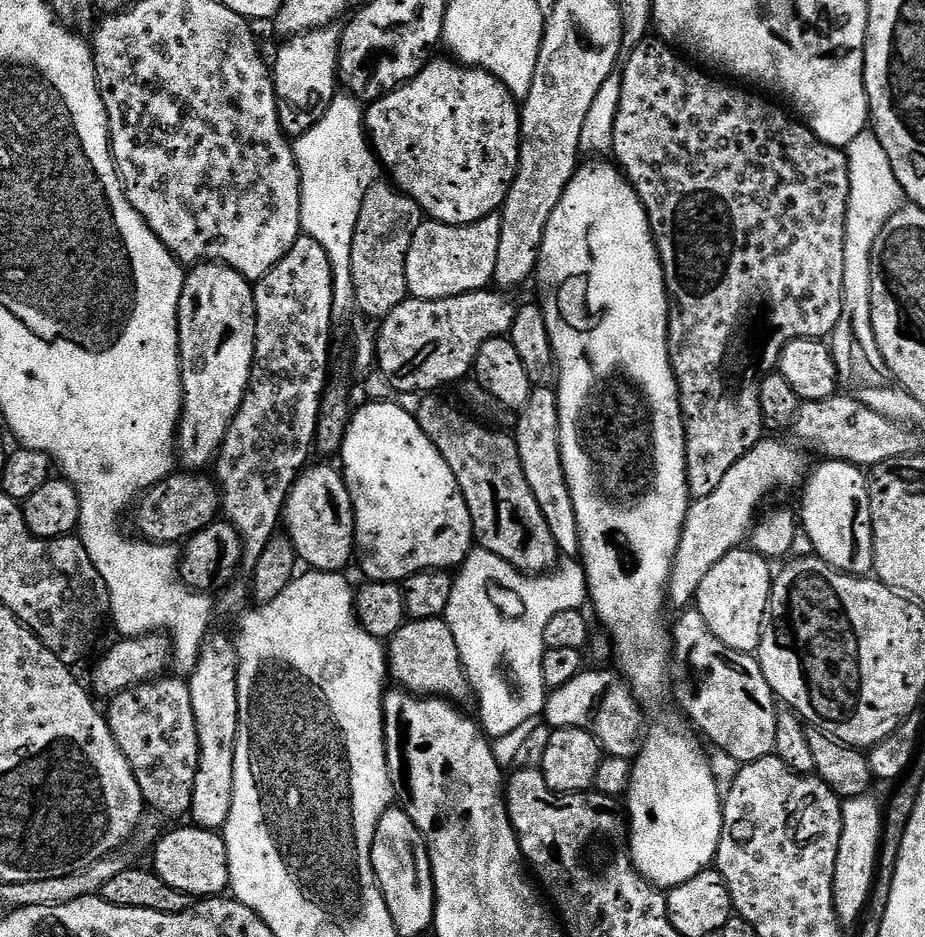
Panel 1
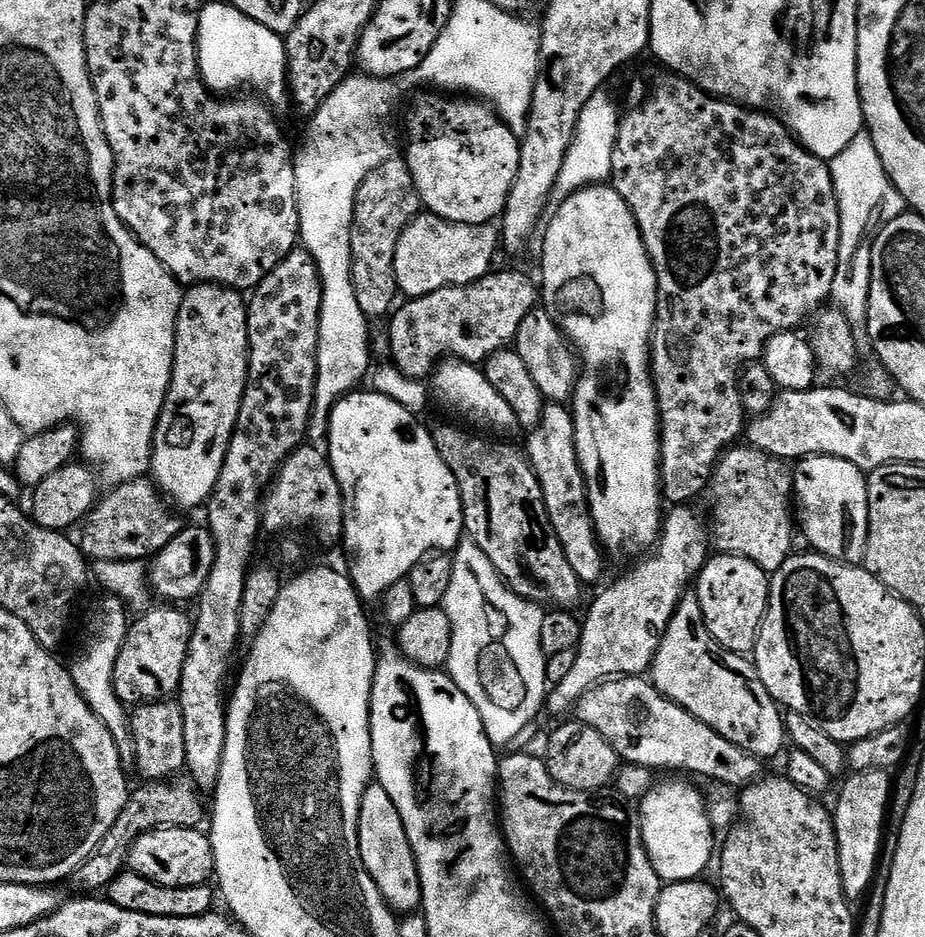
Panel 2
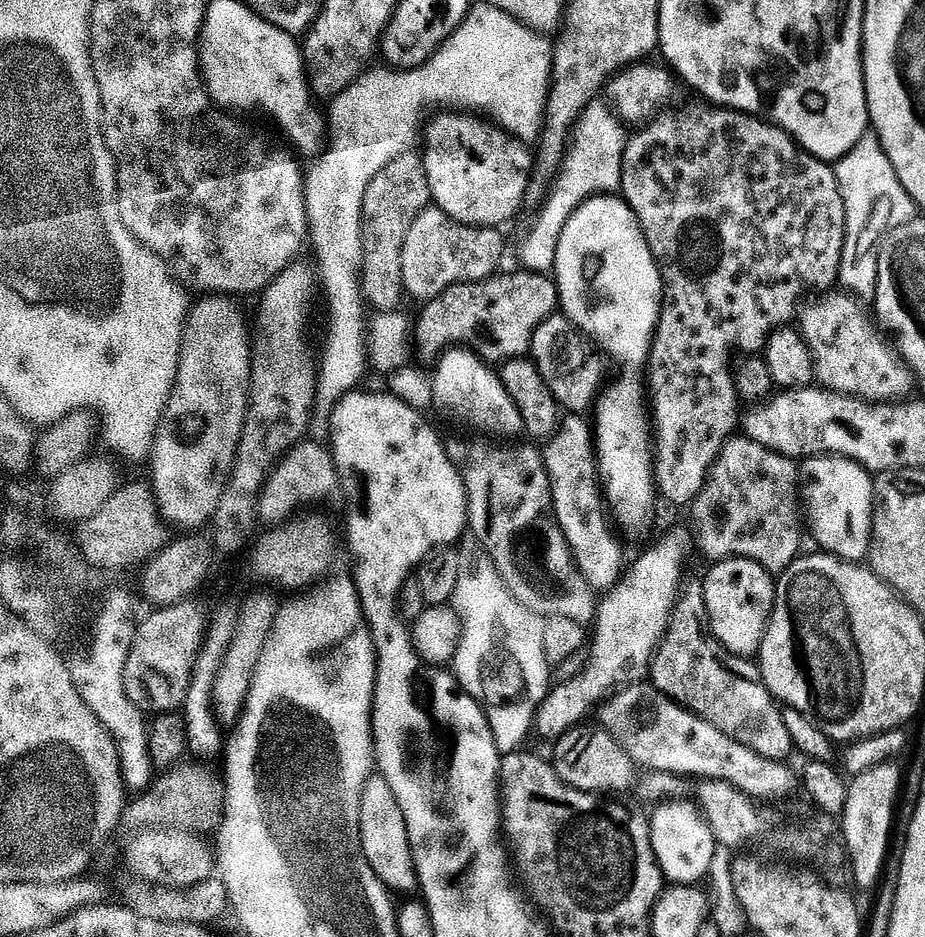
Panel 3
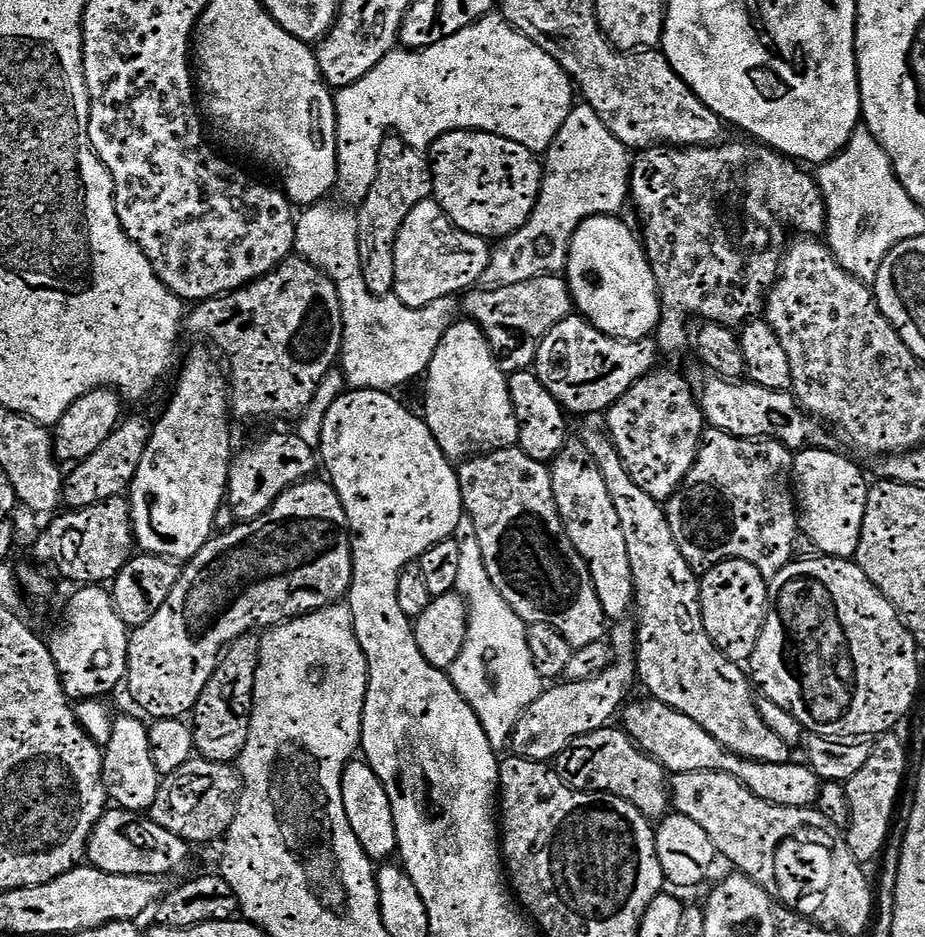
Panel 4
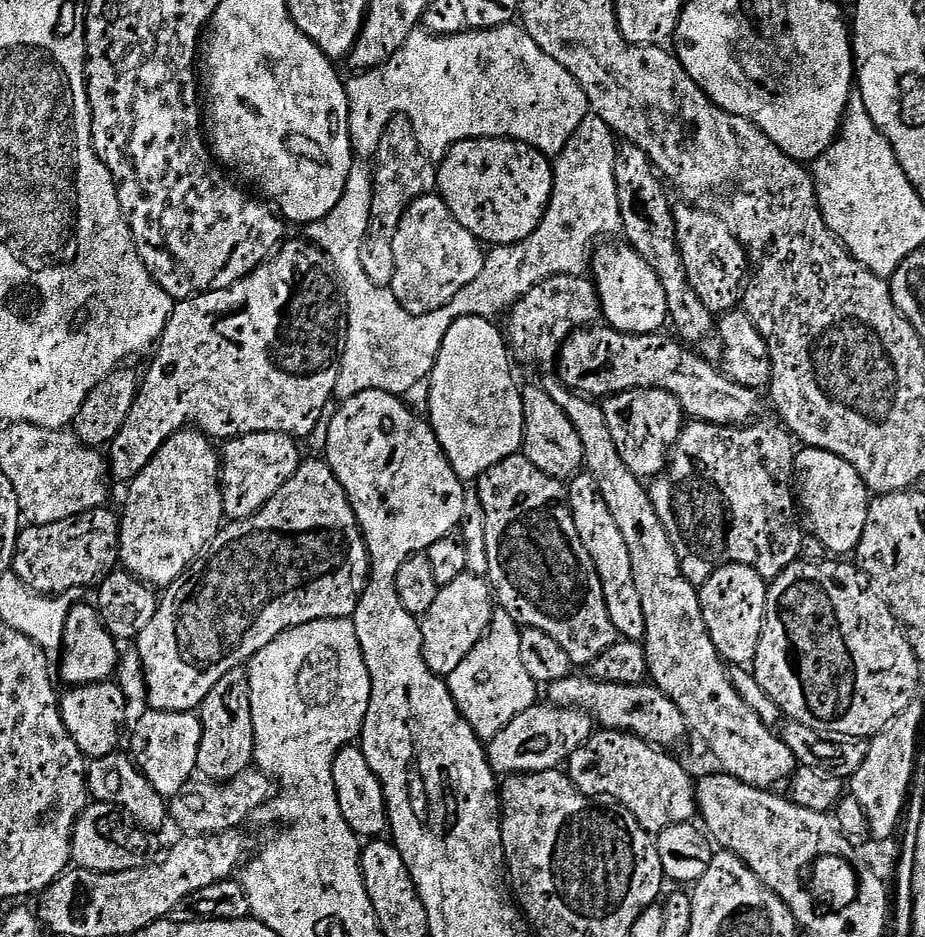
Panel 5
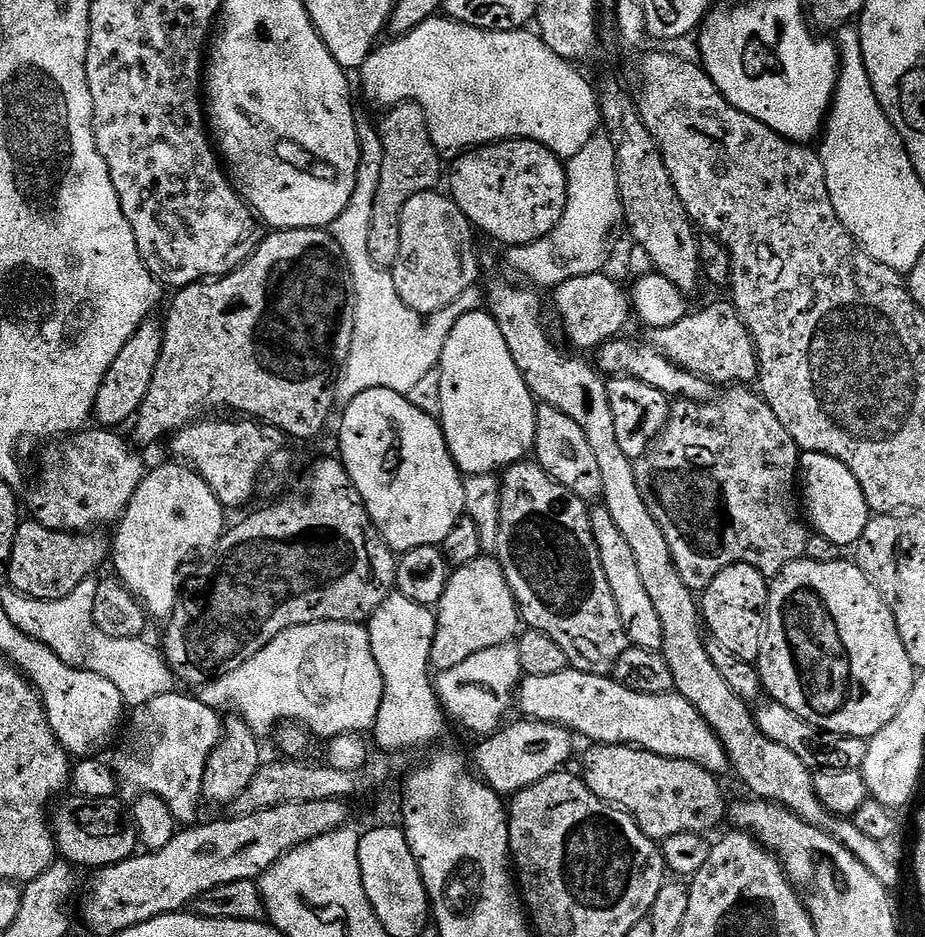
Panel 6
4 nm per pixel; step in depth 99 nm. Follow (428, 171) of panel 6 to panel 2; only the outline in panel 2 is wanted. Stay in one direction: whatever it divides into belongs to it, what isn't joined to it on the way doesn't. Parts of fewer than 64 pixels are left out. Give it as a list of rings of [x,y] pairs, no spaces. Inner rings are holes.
[[[393,158],[382,162],[378,170],[362,182],[356,195],[356,209],[352,223],[352,281],[358,306],[369,318],[387,317],[397,307],[398,289],[394,258],[398,242],[410,221],[421,215],[420,195],[408,169],[407,159]]]

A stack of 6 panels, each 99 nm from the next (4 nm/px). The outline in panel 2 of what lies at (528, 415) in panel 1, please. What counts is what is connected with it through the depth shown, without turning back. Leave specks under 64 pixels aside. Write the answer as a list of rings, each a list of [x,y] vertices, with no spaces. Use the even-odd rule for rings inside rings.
[[[548,402],[544,405],[544,413],[538,426],[527,433],[528,448],[526,455],[538,482],[542,486],[542,498],[546,502],[546,514],[550,518],[550,526],[554,526],[554,534],[570,562],[570,570],[579,578],[581,585],[596,584],[604,576],[605,553],[596,539],[596,527],[592,525],[592,511],[588,506],[588,488],[584,485],[584,475],[580,470],[576,443],[574,442],[574,418],[571,407],[564,402]]]

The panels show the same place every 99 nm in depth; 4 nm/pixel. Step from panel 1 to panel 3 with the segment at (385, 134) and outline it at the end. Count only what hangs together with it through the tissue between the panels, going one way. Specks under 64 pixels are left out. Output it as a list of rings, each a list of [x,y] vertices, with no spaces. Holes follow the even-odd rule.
[[[452,110],[447,114],[433,116],[436,117],[427,121],[422,132],[422,159],[432,195],[431,203],[441,208],[451,220],[469,224],[472,228],[499,229],[500,224],[514,219],[516,211],[525,205],[528,182],[534,171],[534,156],[529,145],[514,139],[503,128],[476,114],[461,114]]]

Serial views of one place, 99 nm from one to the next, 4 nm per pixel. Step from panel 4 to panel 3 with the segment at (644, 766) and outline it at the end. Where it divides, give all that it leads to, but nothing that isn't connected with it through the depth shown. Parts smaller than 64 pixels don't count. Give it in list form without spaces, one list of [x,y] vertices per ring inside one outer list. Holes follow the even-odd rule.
[[[581,726],[572,728],[566,735],[555,741],[556,748],[550,755],[550,763],[564,784],[570,785],[583,792],[599,792],[601,794],[624,794],[633,787],[638,779],[637,765],[618,746],[618,742],[605,729],[599,726]]]

